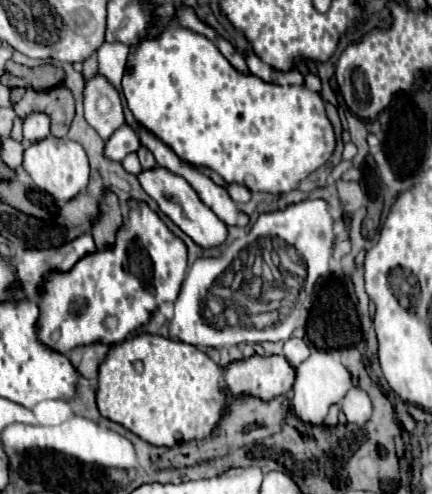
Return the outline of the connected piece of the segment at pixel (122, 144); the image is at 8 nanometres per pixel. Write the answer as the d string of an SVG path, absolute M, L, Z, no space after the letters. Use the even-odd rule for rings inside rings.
M120 126L120 130L116 130L104 144L104 158L112 162L122 162L124 156L128 152L136 152L138 146L140 146L140 140L136 132L130 126Z

